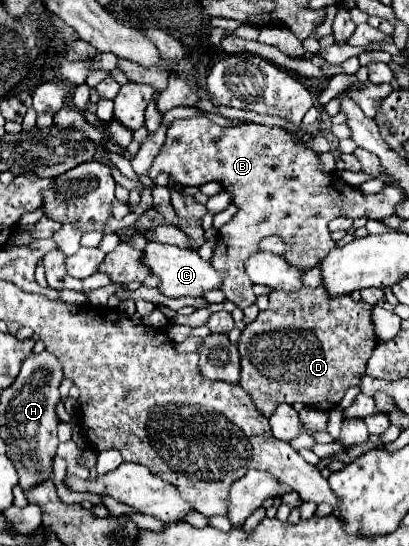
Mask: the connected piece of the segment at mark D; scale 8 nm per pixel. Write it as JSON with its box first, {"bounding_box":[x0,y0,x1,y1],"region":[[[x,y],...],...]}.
{"bounding_box":[239,286,377,416],"region":[[[303,286],[297,292],[273,290],[269,294],[269,308],[259,312],[257,320],[247,324],[241,332],[239,384],[243,384],[243,388],[253,396],[259,412],[263,412],[265,416],[271,416],[281,402],[301,402],[315,410],[333,410],[341,402],[347,388],[359,386],[375,344],[377,338],[371,328],[371,306],[363,300],[355,302],[351,296],[327,298],[327,292],[321,286]]]}

